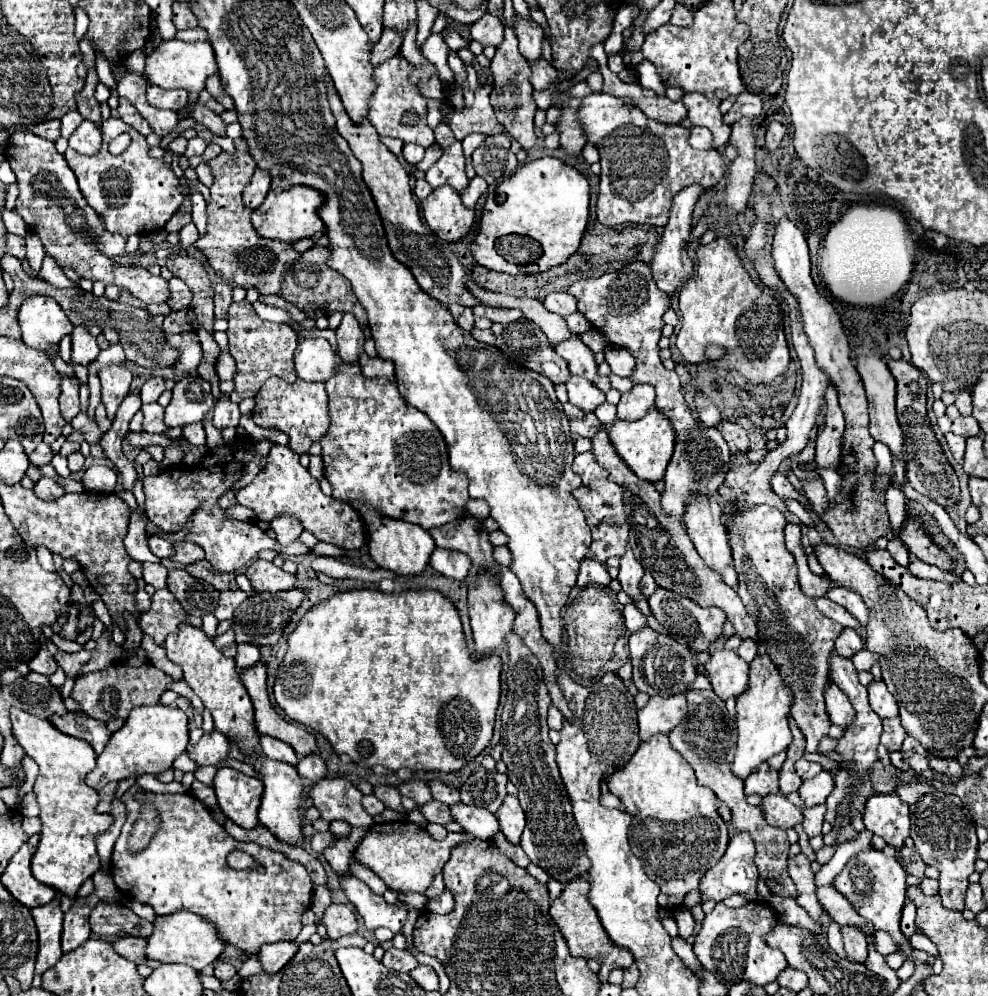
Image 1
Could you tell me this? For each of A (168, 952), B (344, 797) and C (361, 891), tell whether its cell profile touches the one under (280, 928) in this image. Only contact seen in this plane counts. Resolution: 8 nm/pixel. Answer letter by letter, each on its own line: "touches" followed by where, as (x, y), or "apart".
A: touches (201, 917)
B: apart
C: apart

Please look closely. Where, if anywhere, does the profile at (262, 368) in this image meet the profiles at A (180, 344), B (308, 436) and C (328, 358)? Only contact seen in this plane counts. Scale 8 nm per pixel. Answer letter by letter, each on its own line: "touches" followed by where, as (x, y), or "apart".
A: apart
B: touches (275, 376)
C: touches (293, 360)

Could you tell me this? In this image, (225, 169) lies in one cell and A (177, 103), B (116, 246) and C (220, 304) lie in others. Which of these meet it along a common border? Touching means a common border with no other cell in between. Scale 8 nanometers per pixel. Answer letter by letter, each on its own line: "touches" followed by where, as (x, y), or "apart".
A: apart
B: apart
C: touches (228, 283)

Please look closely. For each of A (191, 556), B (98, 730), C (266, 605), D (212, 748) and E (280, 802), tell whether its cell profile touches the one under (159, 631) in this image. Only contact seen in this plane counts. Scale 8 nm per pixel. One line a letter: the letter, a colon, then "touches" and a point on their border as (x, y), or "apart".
A: apart
B: apart
C: apart
D: apart
E: apart

